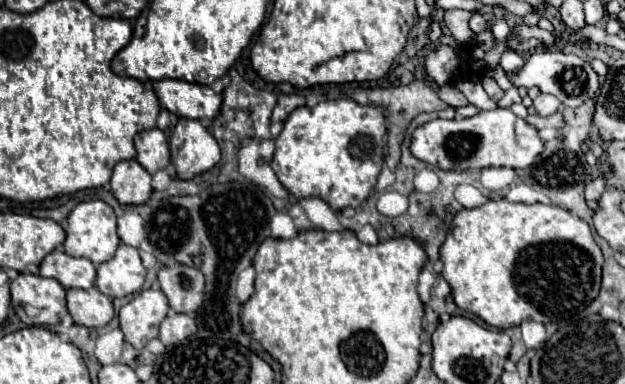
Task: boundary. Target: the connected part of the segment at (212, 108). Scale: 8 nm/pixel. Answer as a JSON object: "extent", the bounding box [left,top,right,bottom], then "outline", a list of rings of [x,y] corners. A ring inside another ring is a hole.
{"extent":[153,79,221,119],"outline":[[[179,79],[153,81],[153,91],[163,109],[187,119],[213,119],[221,107],[221,95],[207,85],[187,83]]]}

